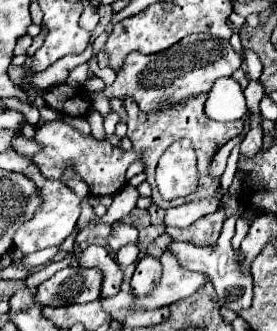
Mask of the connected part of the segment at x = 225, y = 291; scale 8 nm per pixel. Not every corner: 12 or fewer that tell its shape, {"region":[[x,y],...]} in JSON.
{"region":[[239,214],[227,218],[213,246],[173,240],[179,266],[211,276],[221,306],[243,312],[251,276],[239,274],[231,248]]}

